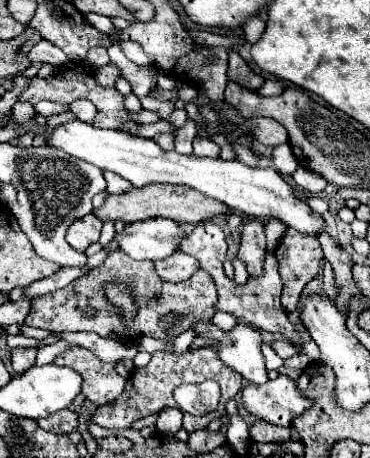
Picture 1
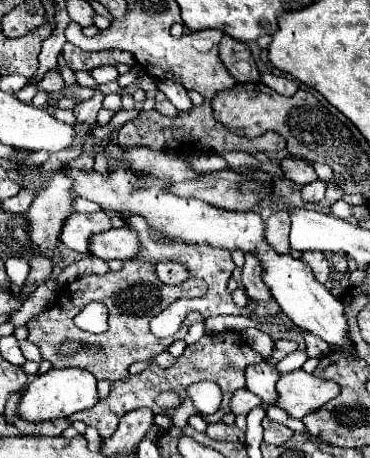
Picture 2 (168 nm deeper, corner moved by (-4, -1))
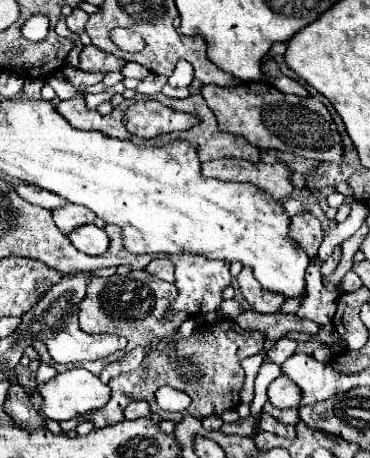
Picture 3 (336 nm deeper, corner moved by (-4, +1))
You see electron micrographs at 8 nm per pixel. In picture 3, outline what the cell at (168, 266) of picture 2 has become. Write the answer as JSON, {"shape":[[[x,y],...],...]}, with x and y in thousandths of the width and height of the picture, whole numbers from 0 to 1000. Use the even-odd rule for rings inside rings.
{"shape":[[[411,566],[395,583],[395,592],[438,614],[470,618],[470,574],[459,566]]]}

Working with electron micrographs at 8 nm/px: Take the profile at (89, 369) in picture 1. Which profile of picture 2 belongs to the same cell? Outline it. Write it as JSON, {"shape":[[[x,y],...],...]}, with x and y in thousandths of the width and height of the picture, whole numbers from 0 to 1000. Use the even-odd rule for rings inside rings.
{"shape":[[[346,566],[335,570],[330,587],[319,596],[286,596],[286,600],[238,600],[222,609],[205,609],[200,618],[178,622],[157,648],[157,657],[114,679],[108,688],[97,688],[92,697],[76,701],[76,745],[92,749],[114,779],[130,784],[141,793],[141,801],[162,806],[162,779],[157,766],[146,762],[151,753],[162,753],[178,740],[200,740],[200,745],[222,745],[222,749],[249,749],[254,762],[227,762],[211,779],[222,779],[227,788],[238,788],[249,801],[227,801],[238,810],[249,810],[249,819],[259,828],[292,828],[292,832],[314,832],[314,828],[341,828],[349,823],[349,801],[368,788],[411,788],[427,771],[438,771],[443,762],[454,762],[454,740],[427,740],[411,731],[400,705],[416,688],[427,688],[432,679],[443,679],[465,657],[486,653],[486,648],[541,648],[557,640],[557,618],[535,614],[535,609],[508,609],[492,622],[443,622],[422,592],[416,579],[405,574],[378,574],[368,566]],[[249,657],[270,657],[292,670],[297,683],[297,710],[286,727],[238,727],[222,723],[200,710],[200,692],[227,675],[227,666],[249,662]]]}

